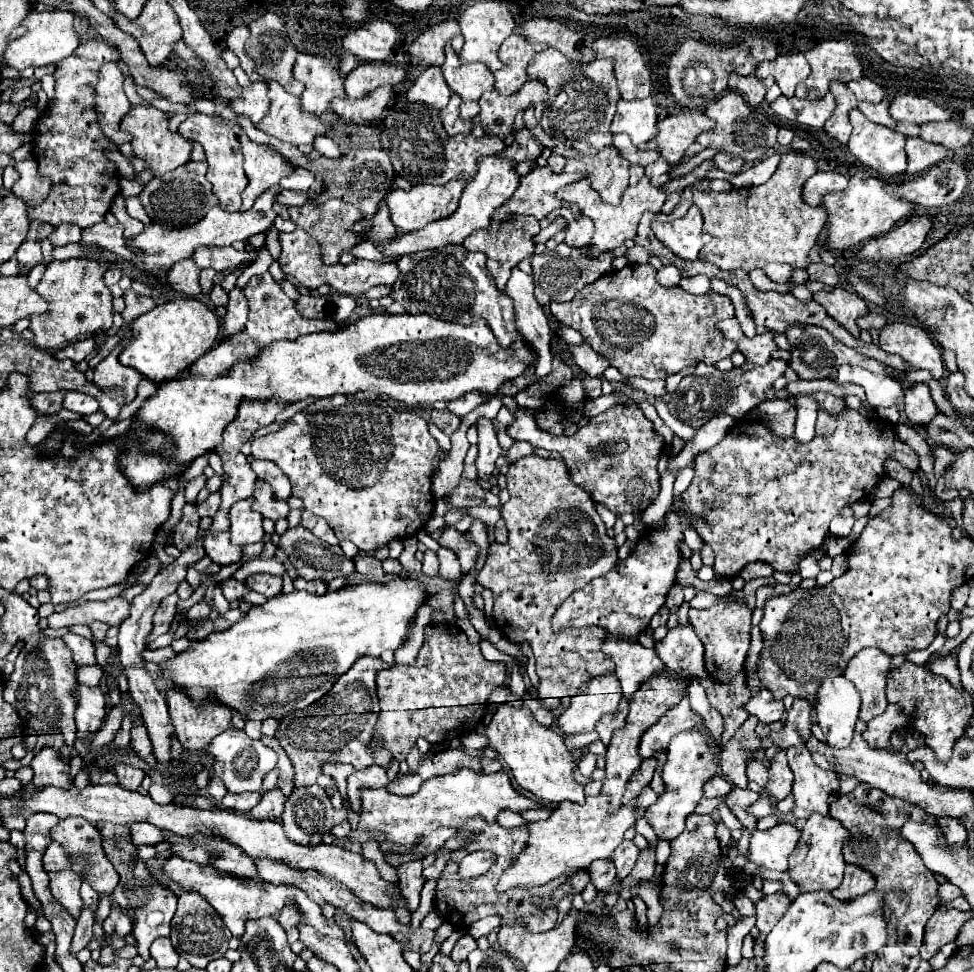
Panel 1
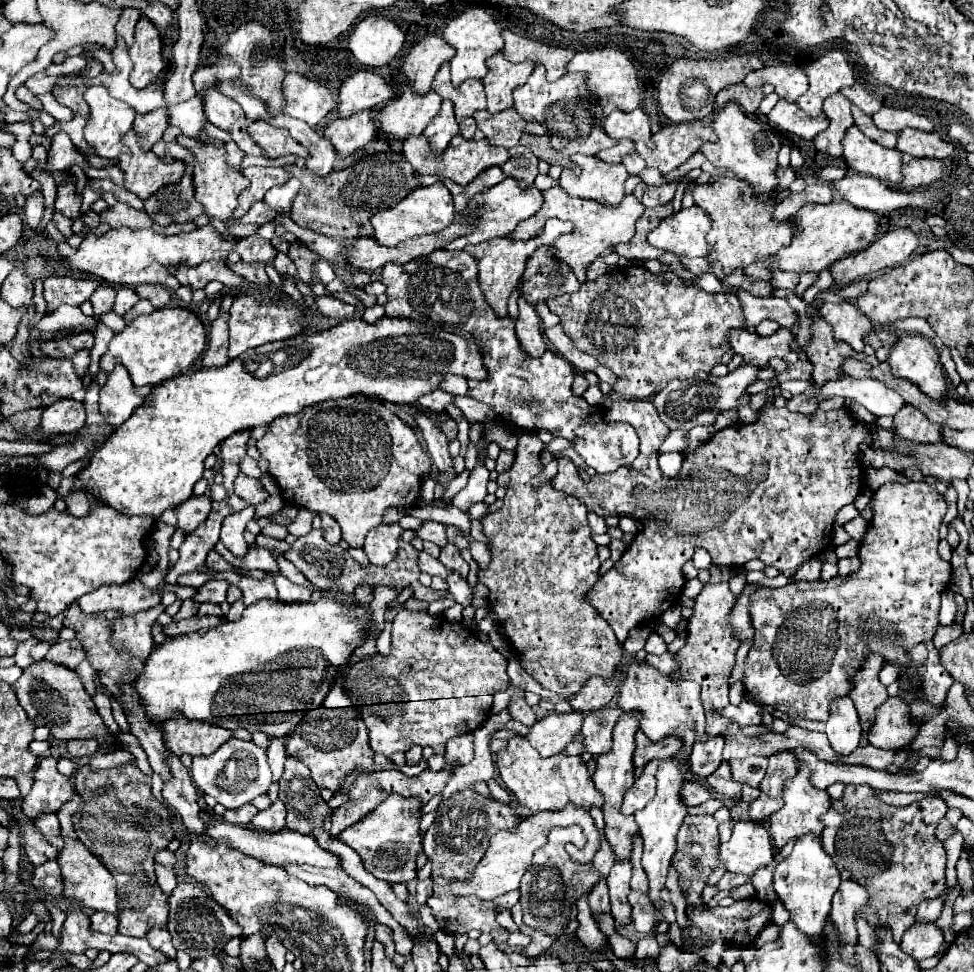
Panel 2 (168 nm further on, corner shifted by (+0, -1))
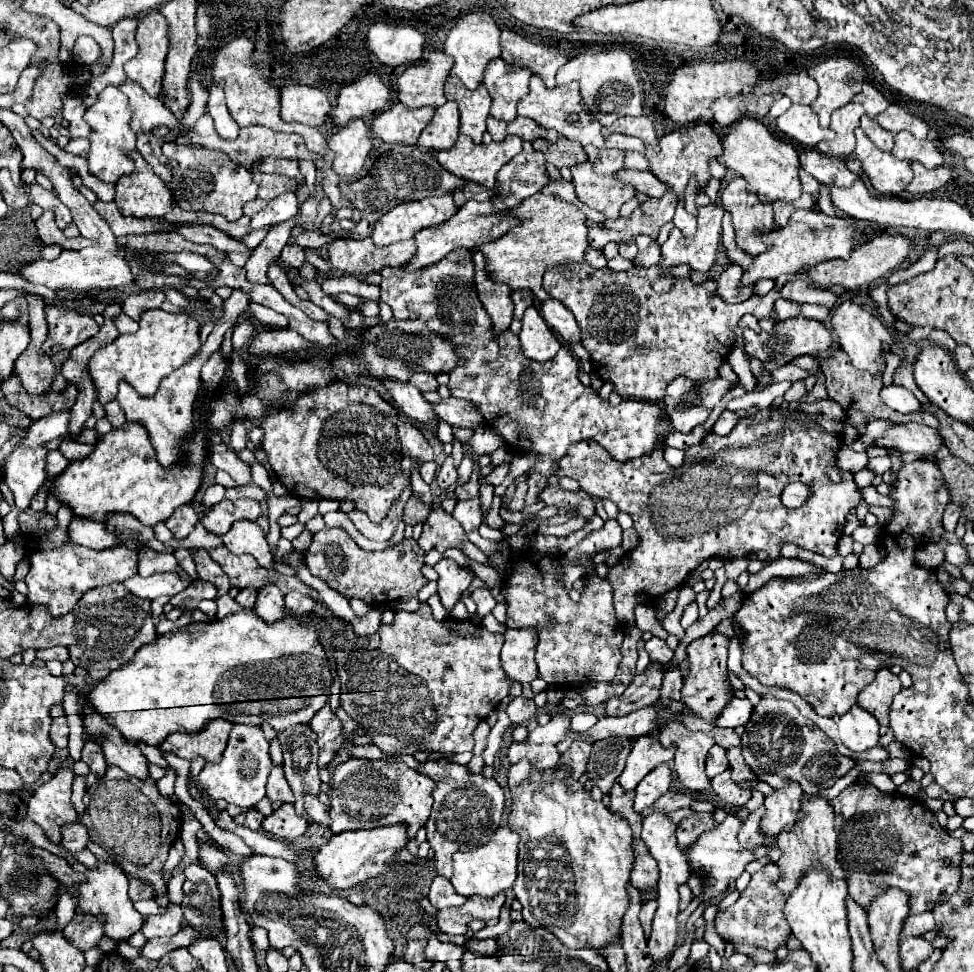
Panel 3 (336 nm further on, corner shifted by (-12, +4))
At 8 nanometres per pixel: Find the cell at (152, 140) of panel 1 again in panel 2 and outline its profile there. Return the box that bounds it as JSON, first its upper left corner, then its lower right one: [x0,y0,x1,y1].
[119,130,185,200]

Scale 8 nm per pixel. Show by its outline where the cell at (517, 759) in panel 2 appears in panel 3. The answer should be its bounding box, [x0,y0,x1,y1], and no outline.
[507,761,633,955]

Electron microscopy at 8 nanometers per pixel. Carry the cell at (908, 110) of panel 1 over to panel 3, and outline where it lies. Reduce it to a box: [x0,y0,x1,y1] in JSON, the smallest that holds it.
[875,105,927,139]

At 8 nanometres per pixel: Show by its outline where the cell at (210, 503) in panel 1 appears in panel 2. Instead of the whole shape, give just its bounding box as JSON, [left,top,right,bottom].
[177,496,211,532]

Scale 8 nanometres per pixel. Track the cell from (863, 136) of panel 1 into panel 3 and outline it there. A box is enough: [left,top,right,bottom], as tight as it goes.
[855,129,913,195]

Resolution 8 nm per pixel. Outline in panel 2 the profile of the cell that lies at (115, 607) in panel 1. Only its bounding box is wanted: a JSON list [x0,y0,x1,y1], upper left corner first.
[81,578,161,616]

